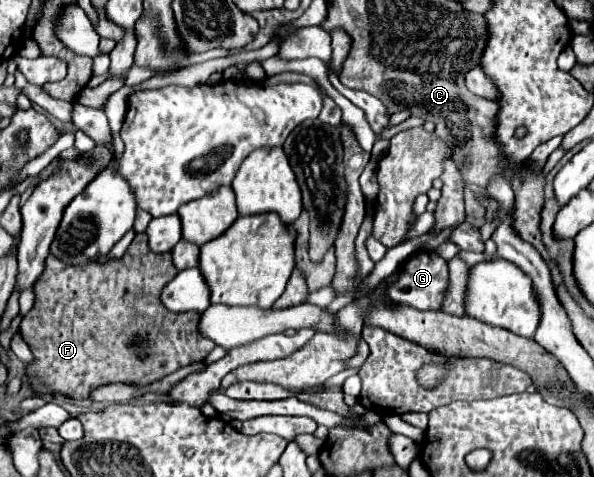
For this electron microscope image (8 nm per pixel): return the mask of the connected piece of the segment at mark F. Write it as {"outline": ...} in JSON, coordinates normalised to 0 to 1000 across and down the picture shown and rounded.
{"outline":[[[244,488],[227,493],[207,543],[177,556],[163,547],[113,556],[93,535],[82,535],[76,568],[59,597],[59,639],[35,673],[35,702],[59,748],[52,765],[42,765],[56,824],[153,836],[153,820],[170,807],[251,807],[325,757],[342,757],[362,719],[335,698],[338,656],[291,656],[281,652],[268,627],[274,602],[298,572],[288,530],[258,530],[247,514]]]}

